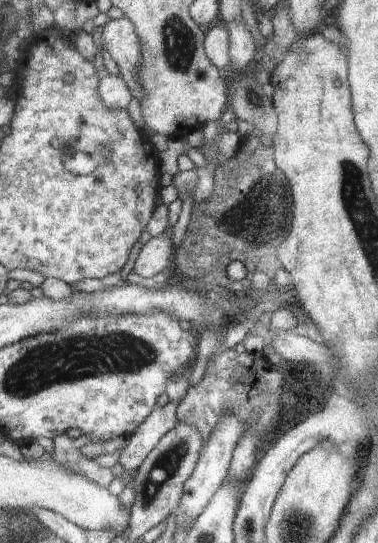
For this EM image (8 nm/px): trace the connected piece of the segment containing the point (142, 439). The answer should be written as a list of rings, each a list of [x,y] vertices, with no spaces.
[[[169,401],[166,406],[157,407],[143,421],[137,430],[127,438],[126,447],[122,448],[118,462],[124,470],[135,471],[145,462],[149,453],[161,442],[179,422],[176,410],[177,402]]]

